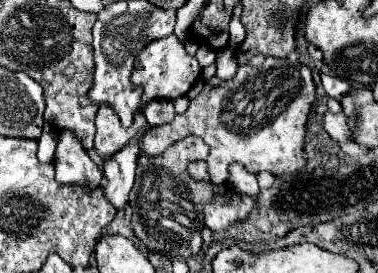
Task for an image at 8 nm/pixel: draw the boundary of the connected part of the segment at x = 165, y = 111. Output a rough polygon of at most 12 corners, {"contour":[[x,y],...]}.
{"contour":[[152,100],[144,108],[148,126],[168,124],[176,116],[170,100]]}

